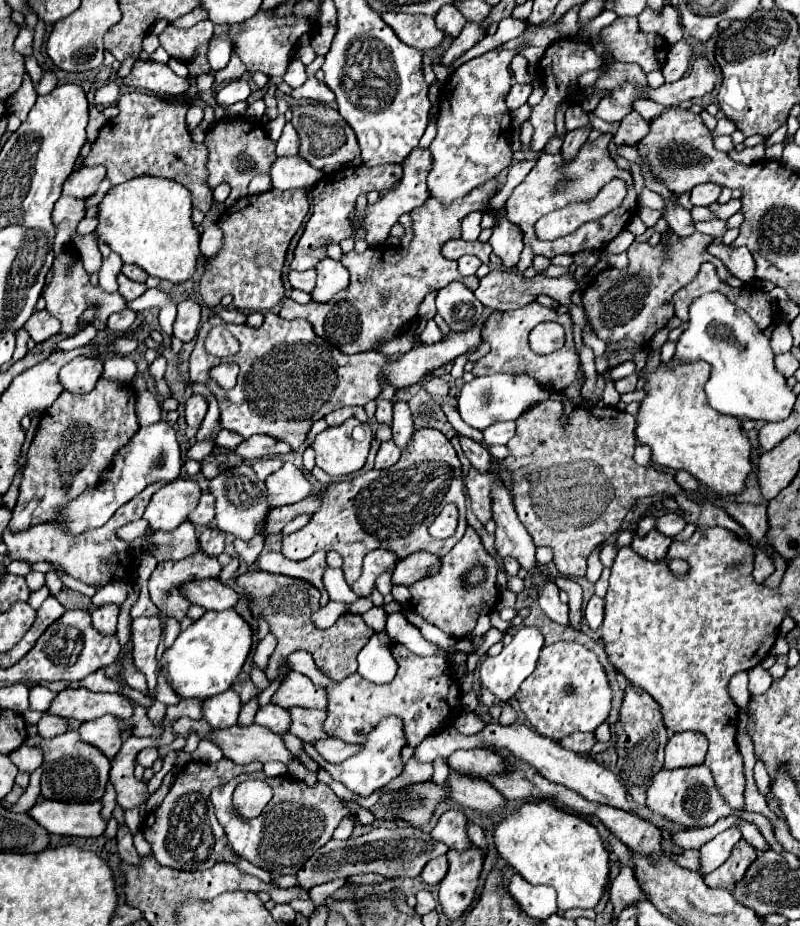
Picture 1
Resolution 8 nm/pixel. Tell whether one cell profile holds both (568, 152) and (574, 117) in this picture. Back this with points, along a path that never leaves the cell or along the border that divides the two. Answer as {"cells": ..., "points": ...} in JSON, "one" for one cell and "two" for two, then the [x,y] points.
{"cells":"two","points":[[568,133],[570,131],[574,131],[574,129],[580,129],[580,127],[584,127],[584,125],[588,125],[588,123],[590,123]]}

